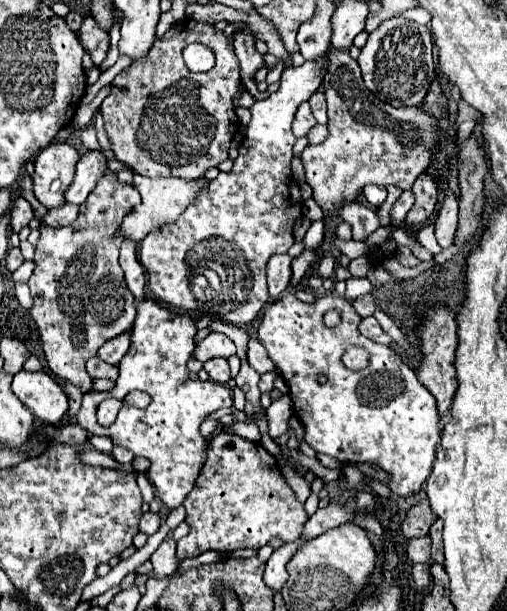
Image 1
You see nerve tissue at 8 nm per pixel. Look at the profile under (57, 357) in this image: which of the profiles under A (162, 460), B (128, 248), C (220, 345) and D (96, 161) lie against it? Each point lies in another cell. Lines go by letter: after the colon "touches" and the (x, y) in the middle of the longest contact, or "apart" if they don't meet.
A: touches (135, 316)
B: touches (123, 274)
C: apart
D: touches (93, 188)

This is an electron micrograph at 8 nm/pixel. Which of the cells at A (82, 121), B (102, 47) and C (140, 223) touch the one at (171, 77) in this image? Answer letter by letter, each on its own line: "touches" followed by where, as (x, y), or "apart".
A: touches (105, 96)
B: apart
C: touches (167, 176)

